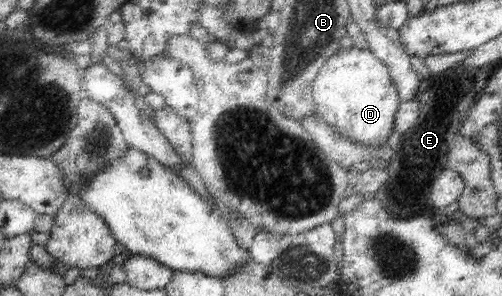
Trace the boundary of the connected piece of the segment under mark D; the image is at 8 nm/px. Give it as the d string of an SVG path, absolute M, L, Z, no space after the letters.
M340 49L320 69L313 83L315 113L340 135L366 146L383 146L392 133L400 106L398 90L386 65L370 50Z

